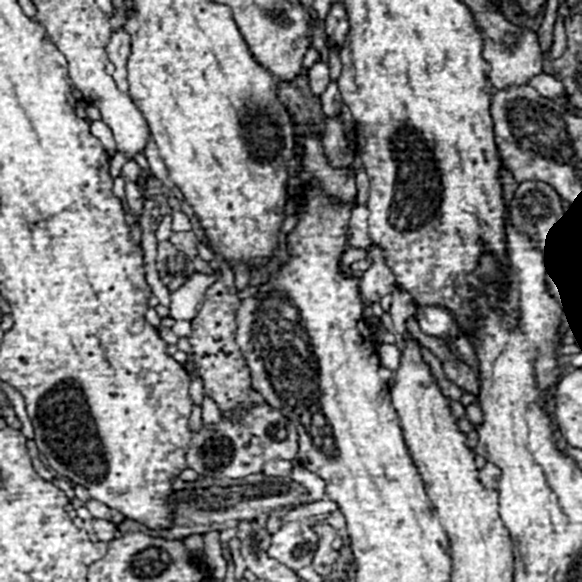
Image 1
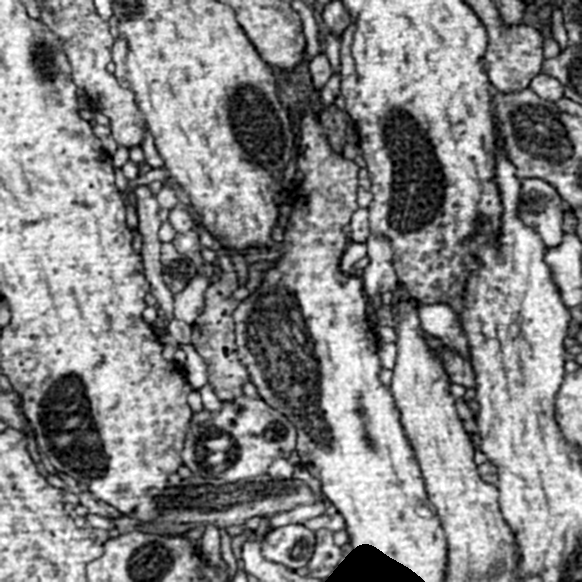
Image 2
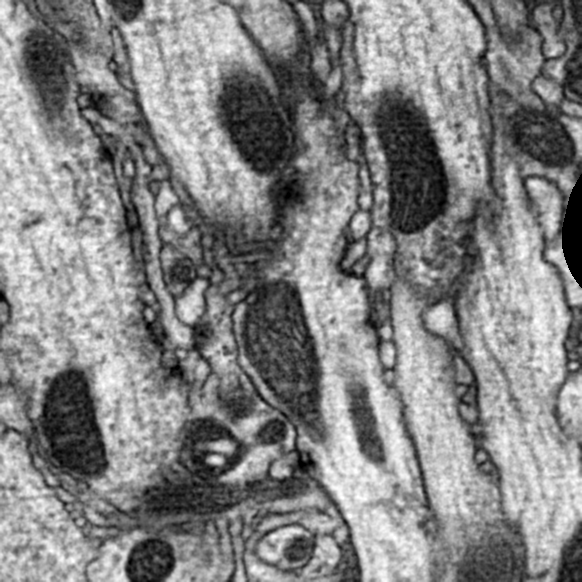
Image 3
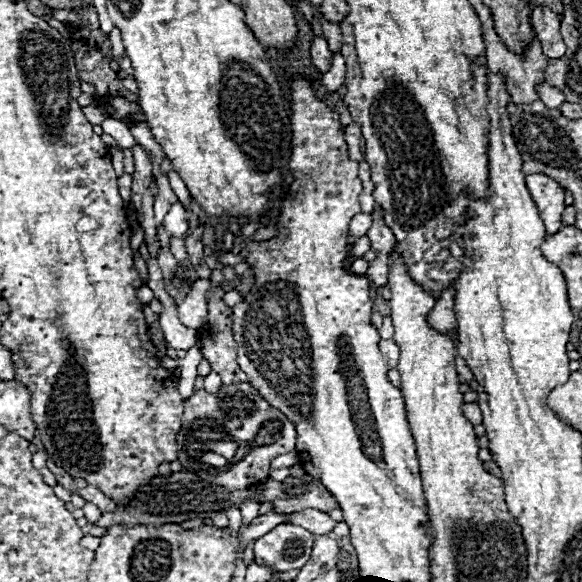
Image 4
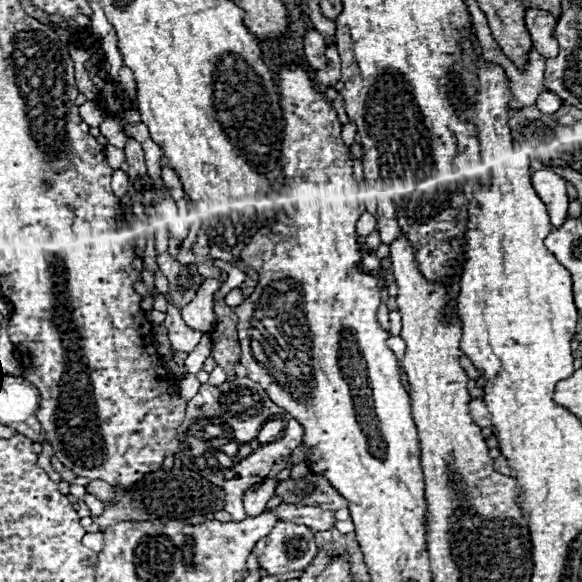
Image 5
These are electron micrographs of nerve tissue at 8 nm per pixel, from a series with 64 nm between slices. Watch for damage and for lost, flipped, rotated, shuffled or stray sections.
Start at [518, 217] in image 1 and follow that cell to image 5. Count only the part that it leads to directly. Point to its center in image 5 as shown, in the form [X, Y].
[552, 189]

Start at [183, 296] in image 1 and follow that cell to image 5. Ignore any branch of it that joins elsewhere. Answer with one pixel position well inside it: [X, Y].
[200, 315]

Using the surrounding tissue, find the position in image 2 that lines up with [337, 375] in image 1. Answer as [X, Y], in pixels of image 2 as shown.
[337, 375]

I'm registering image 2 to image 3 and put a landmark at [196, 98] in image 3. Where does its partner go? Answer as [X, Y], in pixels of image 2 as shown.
[196, 98]

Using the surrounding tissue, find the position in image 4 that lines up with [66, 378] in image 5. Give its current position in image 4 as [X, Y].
[61, 379]

